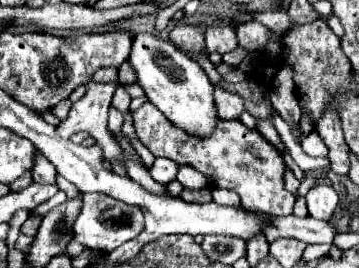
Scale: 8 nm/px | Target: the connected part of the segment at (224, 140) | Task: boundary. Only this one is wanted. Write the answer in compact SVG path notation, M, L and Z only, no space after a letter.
M145 102L139 110L135 110L135 134L143 146L147 146L153 156L163 156L175 160L177 166L193 166L199 170L211 186L235 190L241 198L241 206L251 212L267 212L287 216L293 212L293 194L283 188L283 172L285 162L281 154L255 130L245 128L239 120L227 122L221 120L217 130L209 138L195 138L177 126L173 126L163 112L159 112L153 104Z

